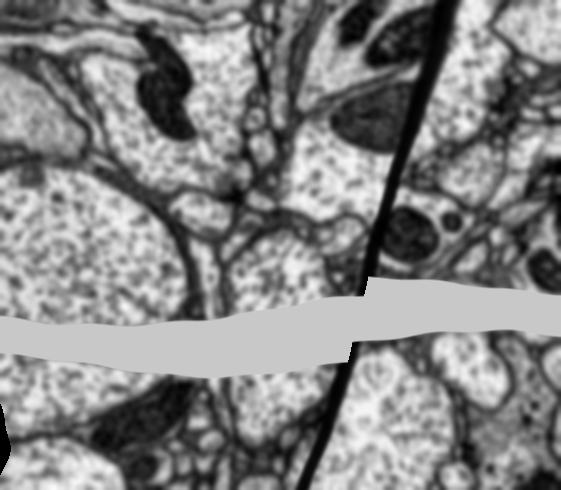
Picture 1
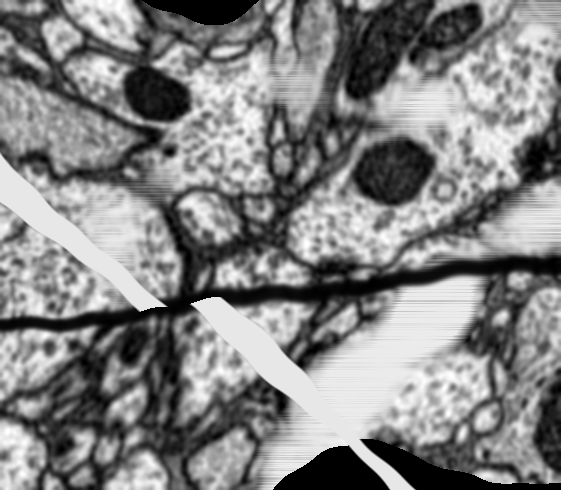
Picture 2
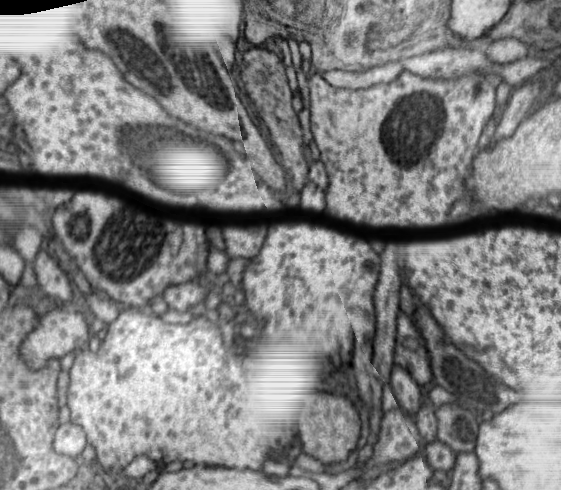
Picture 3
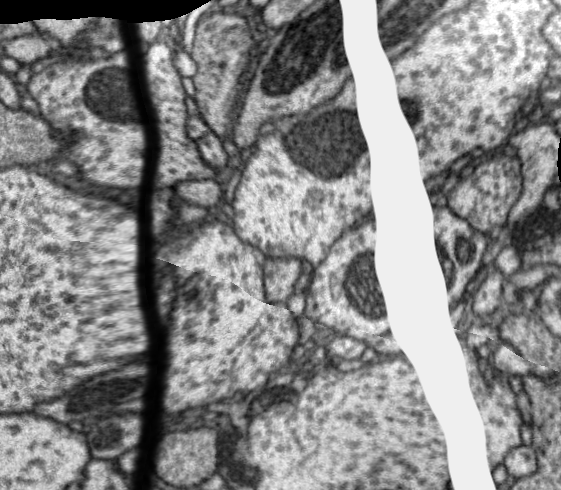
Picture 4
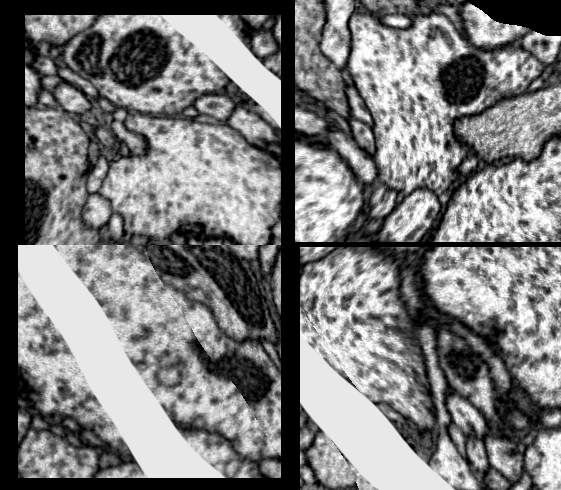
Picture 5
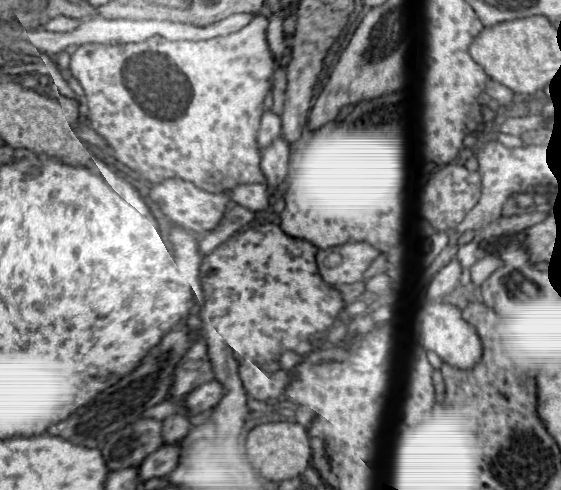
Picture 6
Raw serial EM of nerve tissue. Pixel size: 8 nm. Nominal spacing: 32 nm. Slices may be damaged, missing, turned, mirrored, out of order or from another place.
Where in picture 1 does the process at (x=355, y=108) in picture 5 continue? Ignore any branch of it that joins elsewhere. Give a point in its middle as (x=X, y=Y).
(x=257, y=118)

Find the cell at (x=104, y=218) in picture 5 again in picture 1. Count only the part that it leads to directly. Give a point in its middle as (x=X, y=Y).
(x=457, y=477)

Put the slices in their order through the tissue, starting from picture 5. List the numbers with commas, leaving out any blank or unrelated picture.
5, 2, 4, 3, 6, 1

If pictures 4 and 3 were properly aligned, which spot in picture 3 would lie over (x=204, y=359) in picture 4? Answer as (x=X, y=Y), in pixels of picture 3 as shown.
(x=327, y=301)

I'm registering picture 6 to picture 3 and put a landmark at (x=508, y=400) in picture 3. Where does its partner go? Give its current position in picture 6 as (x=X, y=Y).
(x=64, y=432)

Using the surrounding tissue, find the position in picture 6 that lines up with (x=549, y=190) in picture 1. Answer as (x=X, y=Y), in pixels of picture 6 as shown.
(x=526, y=210)

